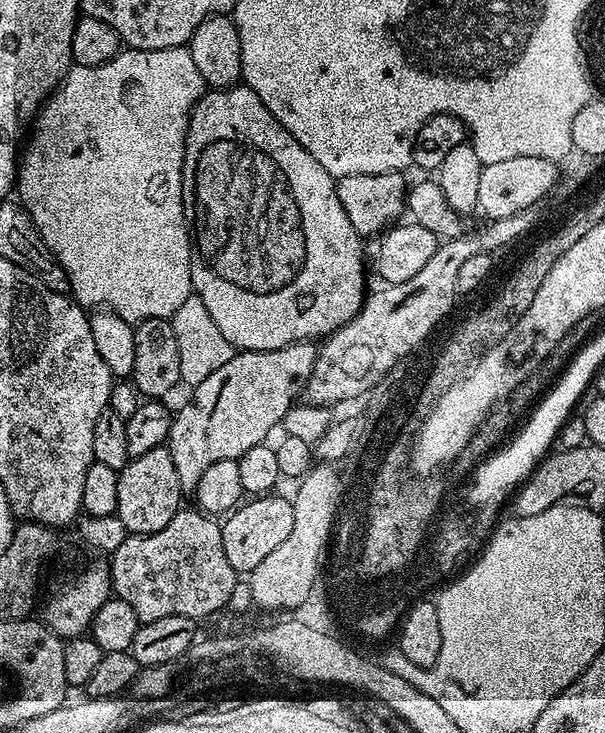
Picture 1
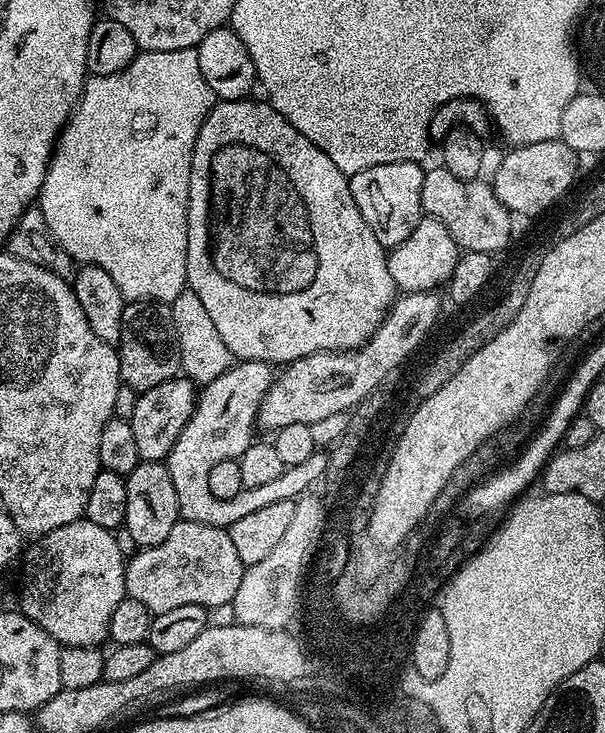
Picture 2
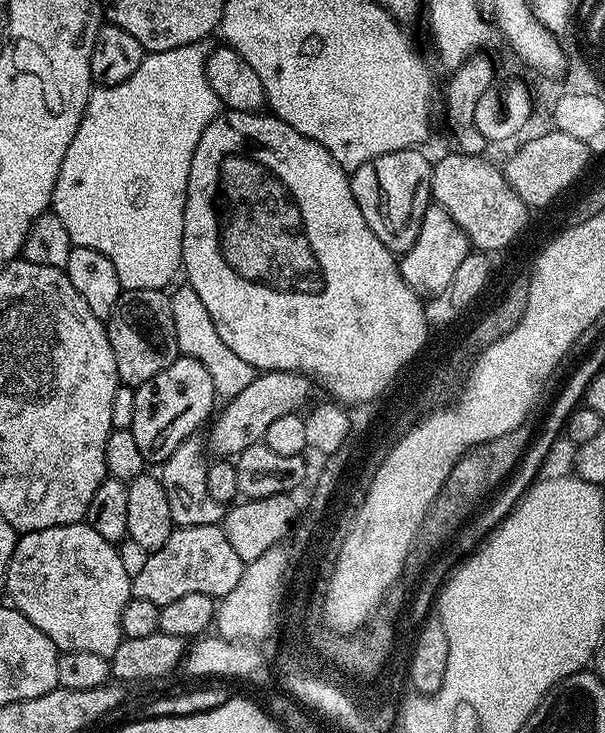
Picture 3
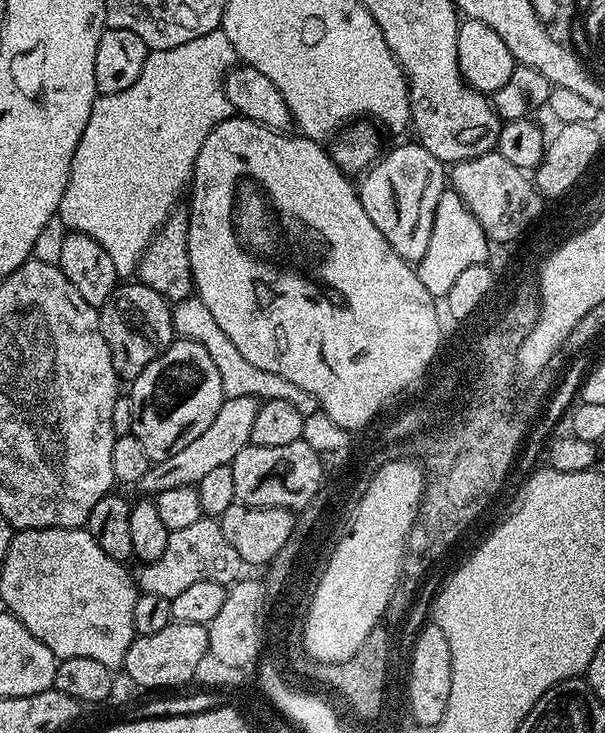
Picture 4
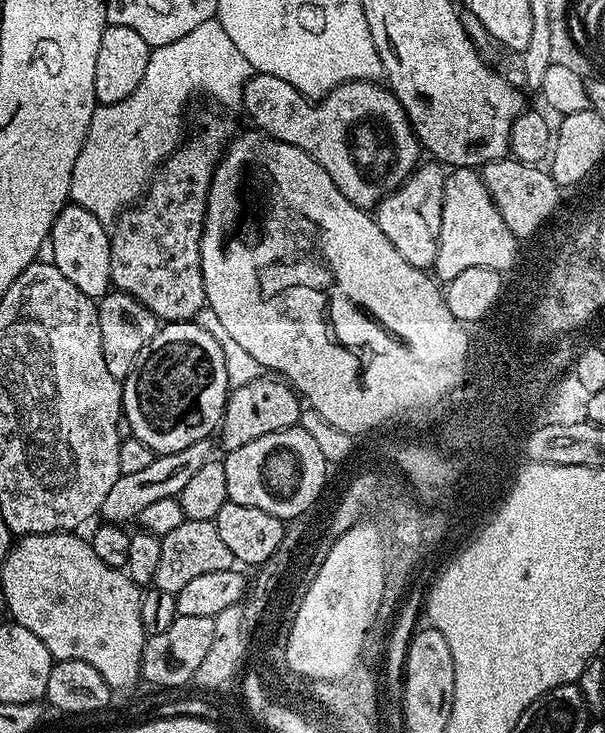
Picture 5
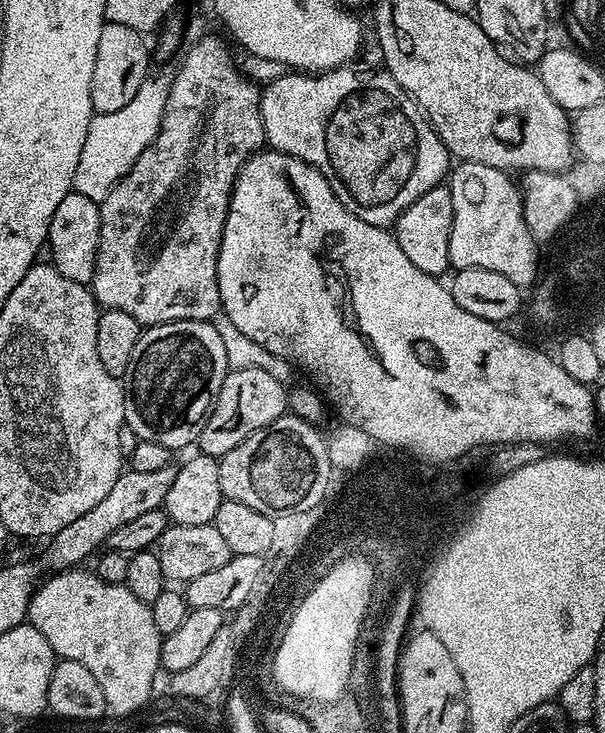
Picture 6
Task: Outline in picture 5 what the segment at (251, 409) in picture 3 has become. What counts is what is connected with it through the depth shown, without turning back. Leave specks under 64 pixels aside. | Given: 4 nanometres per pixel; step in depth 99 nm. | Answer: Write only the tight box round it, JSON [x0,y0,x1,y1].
[99,439,213,526]

